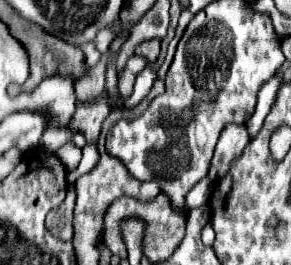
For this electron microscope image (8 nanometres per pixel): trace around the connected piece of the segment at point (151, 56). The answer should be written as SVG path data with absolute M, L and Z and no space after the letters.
M151 40L151 44L140 44L135 48L135 53L144 56L147 64L153 64L160 54L160 41Z

